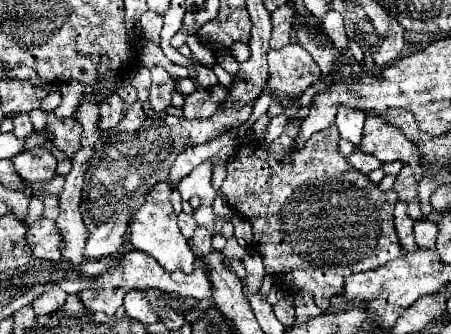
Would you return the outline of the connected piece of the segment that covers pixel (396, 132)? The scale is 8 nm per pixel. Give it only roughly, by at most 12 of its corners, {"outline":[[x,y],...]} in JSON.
{"outline":[[366,117],[360,151],[382,163],[402,161],[422,179],[418,147],[398,127]]}

